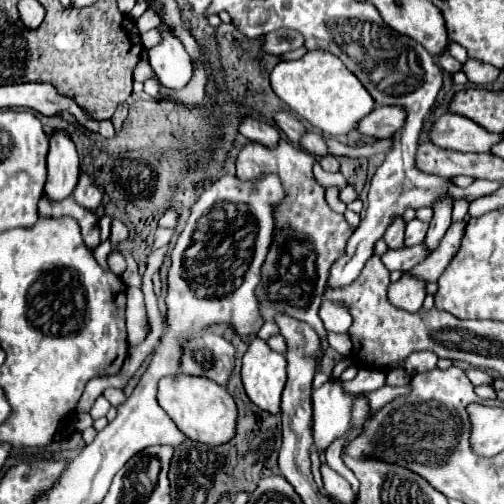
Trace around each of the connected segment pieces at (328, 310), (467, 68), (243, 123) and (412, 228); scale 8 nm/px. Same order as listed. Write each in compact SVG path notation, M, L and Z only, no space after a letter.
M324 301L320 307L320 319L328 333L348 333L348 311L344 305L336 305L332 301Z
M468 59L464 63L464 69L466 77L470 79L470 83L474 85L488 85L488 83L494 83L500 75L500 69L494 67L494 65L488 65L488 63L482 63L482 61L474 61L474 59Z
M242 117L240 119L240 125L238 125L238 131L248 137L250 141L256 141L256 143L262 143L266 147L274 147L280 139L280 133L274 125L268 125L264 121L258 121L258 119L252 119L252 117Z
M420 219L410 221L410 223L406 225L406 239L404 239L406 247L412 247L412 245L422 243L424 237L426 237L426 231L428 231L428 223L424 223L424 221L420 221Z

